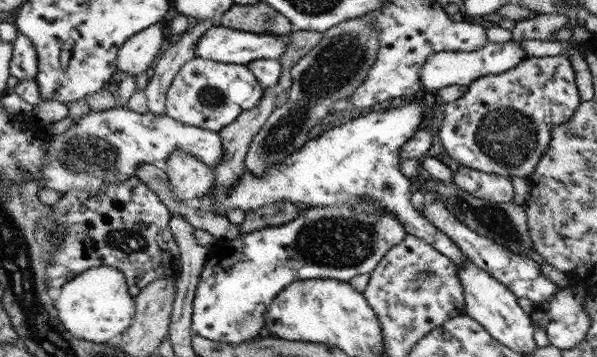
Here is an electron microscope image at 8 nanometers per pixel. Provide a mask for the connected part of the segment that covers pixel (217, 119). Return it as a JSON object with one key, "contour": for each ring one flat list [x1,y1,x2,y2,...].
{"contour":[[191,58,173,77,165,95,164,114,183,125,218,132,242,111,257,104,263,88,244,65]]}

